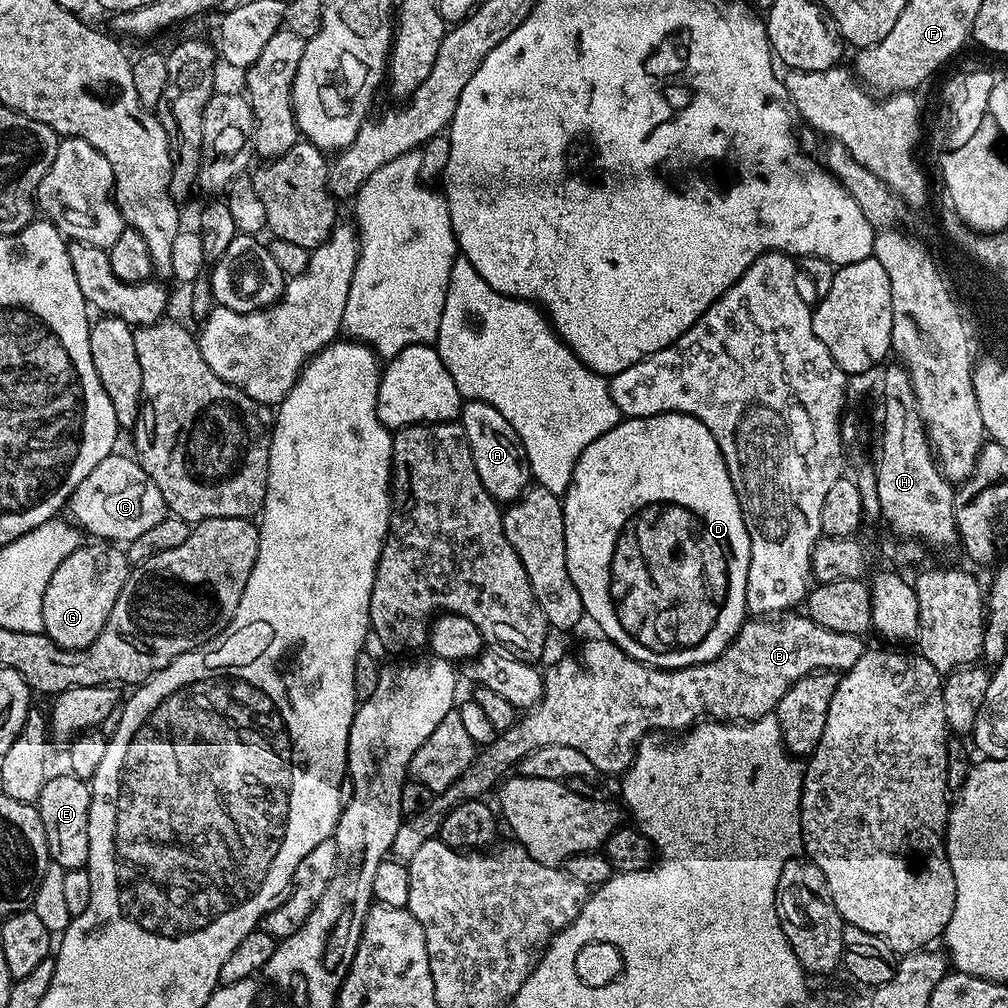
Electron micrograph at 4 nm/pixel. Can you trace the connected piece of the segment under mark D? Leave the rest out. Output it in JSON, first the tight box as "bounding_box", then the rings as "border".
{"bounding_box":[562,412,750,668],"border":[[[667,412],[621,419],[620,423],[606,430],[602,438],[594,438],[594,442],[582,450],[568,488],[564,491],[562,503],[566,526],[566,566],[574,586],[578,586],[578,594],[582,594],[582,606],[587,619],[592,619],[604,631],[601,632],[603,639],[614,641],[630,658],[655,668],[685,668],[705,664],[718,658],[718,654],[730,646],[749,615],[746,606],[746,574],[750,570],[750,534],[746,530],[738,494],[722,458],[722,450],[718,450],[714,434],[710,434],[710,430],[706,430],[698,418],[681,412]]]}

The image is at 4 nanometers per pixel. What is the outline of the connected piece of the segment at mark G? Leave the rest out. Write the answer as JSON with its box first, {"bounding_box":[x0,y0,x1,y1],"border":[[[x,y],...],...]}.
{"bounding_box":[42,542,129,650],"border":[[[112,542],[81,543],[80,548],[50,574],[50,582],[46,582],[46,594],[42,594],[44,635],[66,650],[90,646],[90,642],[102,634],[102,626],[106,626],[106,618],[110,618],[110,610],[114,610],[114,602],[118,602],[118,594],[122,594],[122,586],[126,586],[129,571],[128,553],[123,547]]]}

